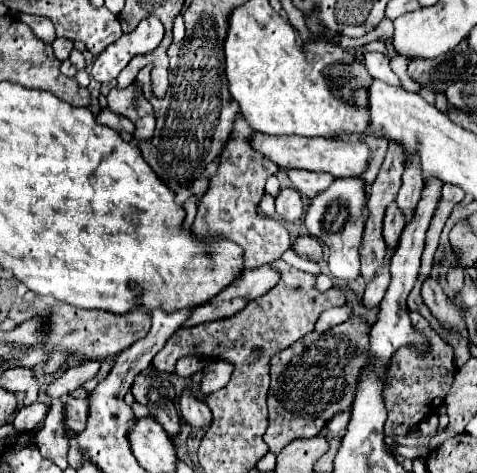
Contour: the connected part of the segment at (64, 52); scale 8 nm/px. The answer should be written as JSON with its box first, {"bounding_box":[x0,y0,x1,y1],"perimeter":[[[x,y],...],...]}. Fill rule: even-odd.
{"bounding_box":[51,38,73,60],"perimeter":[[[65,38],[55,40],[51,46],[53,46],[53,52],[55,52],[55,56],[57,56],[59,60],[69,58],[69,52],[73,50],[73,42],[71,42],[71,40],[65,40]]]}

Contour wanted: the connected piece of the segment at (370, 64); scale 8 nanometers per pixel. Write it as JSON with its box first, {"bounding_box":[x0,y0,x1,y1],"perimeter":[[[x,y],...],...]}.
{"bounding_box":[363,52,401,86],"perimeter":[[[365,52],[363,54],[363,64],[375,80],[383,80],[391,86],[401,86],[401,80],[395,76],[395,72],[389,66],[389,60],[381,52]]]}

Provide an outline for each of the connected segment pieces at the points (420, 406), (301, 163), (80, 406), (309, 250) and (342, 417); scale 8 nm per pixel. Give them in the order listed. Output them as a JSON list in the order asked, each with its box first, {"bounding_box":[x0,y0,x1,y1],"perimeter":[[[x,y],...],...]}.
[{"bounding_box":[383,312,457,436],"perimeter":[[[409,312],[409,316],[415,318],[415,328],[425,332],[425,336],[429,336],[431,352],[427,356],[419,356],[415,354],[415,350],[403,348],[391,356],[383,384],[383,402],[387,408],[387,422],[385,422],[387,436],[405,436],[423,418],[433,414],[447,396],[453,384],[453,376],[457,372],[453,362],[453,348],[429,326],[429,322],[419,312]]]},{"bounding_box":[251,132,371,178],"perimeter":[[[255,132],[251,144],[265,156],[273,158],[273,162],[279,164],[281,168],[287,168],[287,170],[303,168],[303,170],[313,170],[313,172],[327,172],[333,178],[361,176],[371,162],[371,150],[365,142],[309,140],[309,138],[299,138],[299,136],[261,136],[259,132]]]},{"bounding_box":[63,396,87,434],"perimeter":[[[63,396],[63,414],[65,414],[65,426],[69,432],[77,434],[85,428],[87,420],[87,400],[75,400],[71,396]]]},{"bounding_box":[293,236,323,262],"perimeter":[[[299,236],[295,242],[293,242],[293,250],[303,256],[303,258],[309,258],[309,260],[315,260],[319,262],[319,258],[323,256],[323,250],[321,250],[321,244],[317,238],[313,236]]]},{"bounding_box":[327,412,349,434],"perimeter":[[[343,412],[343,414],[337,414],[329,424],[327,424],[327,432],[329,434],[339,434],[341,430],[345,430],[349,424],[349,412]]]}]

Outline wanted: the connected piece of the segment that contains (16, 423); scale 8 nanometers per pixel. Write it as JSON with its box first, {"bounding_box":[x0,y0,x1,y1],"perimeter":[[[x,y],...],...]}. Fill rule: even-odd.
{"bounding_box":[13,402,45,432],"perimeter":[[[35,402],[29,408],[21,408],[13,420],[13,428],[17,432],[31,432],[45,418],[45,408],[41,402]]]}

